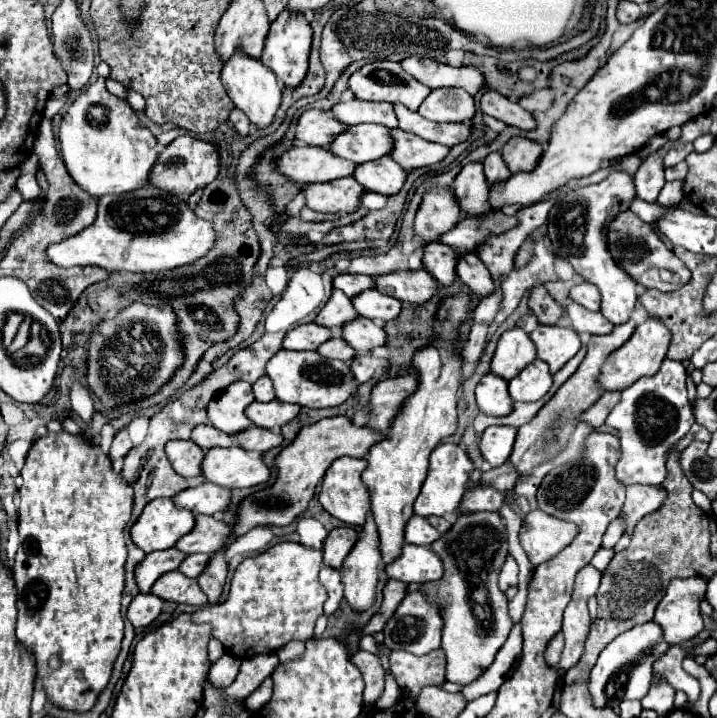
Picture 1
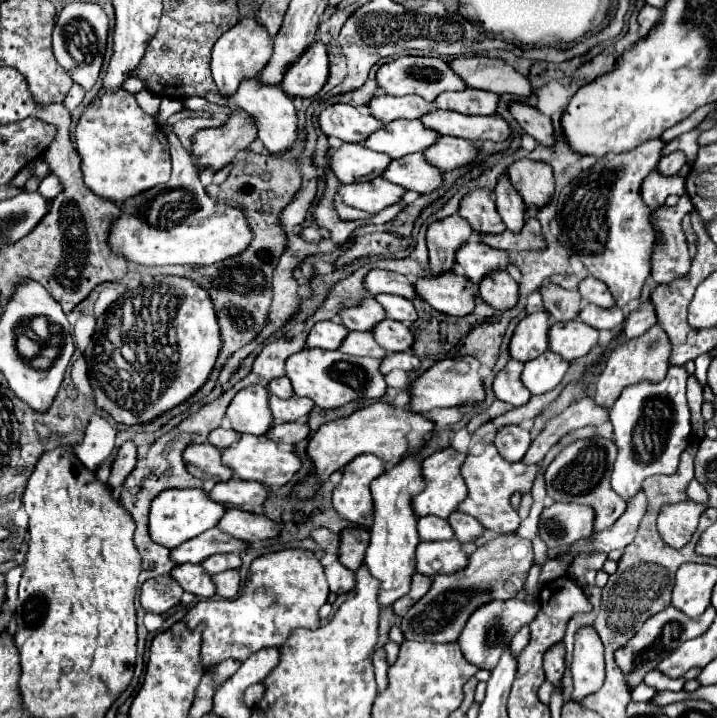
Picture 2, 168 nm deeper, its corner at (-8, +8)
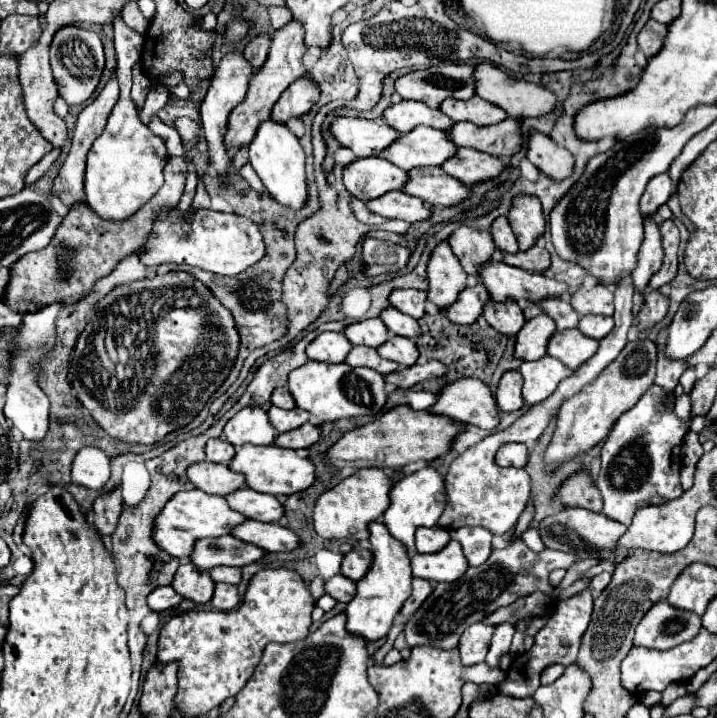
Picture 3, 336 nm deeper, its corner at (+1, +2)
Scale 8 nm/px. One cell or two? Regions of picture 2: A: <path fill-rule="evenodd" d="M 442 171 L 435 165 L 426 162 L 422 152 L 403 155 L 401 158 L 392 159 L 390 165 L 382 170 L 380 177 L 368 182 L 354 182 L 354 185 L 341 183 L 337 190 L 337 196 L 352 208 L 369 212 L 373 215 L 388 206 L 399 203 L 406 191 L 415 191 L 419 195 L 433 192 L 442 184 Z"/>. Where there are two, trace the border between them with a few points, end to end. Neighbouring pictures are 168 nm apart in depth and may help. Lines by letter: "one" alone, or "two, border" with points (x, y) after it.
A: two, border (380, 177), (400, 185), (405, 191)

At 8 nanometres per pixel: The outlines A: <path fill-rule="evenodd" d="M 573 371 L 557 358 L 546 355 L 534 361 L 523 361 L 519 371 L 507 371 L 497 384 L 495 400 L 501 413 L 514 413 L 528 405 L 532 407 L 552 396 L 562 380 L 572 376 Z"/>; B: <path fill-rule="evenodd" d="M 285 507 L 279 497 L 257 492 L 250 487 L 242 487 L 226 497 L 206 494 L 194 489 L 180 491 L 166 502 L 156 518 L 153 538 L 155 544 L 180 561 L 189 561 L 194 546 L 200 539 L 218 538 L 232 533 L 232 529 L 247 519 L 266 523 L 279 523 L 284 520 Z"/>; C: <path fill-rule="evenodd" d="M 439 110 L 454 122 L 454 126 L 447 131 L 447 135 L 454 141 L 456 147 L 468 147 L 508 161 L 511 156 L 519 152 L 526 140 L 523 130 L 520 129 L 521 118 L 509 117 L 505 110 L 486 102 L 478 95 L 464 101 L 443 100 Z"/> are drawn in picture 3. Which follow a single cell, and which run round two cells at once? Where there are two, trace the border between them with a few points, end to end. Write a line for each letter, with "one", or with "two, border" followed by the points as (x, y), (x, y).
A: two, border (519, 371), (522, 378), (521, 396), (525, 404)
B: two, border (226, 497), (227, 503), (239, 511), (246, 519)
C: two, border (508, 117), (492, 125), (480, 126), (470, 121), (454, 123)

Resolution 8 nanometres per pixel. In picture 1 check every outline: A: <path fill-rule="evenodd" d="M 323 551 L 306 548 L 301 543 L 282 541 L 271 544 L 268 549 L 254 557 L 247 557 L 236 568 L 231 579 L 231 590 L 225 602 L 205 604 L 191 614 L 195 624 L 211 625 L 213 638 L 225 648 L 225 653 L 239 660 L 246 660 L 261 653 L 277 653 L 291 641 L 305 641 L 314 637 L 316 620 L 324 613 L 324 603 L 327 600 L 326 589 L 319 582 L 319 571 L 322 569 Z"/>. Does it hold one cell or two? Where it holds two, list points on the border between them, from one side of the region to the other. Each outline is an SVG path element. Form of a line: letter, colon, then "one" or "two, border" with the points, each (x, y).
A: one

